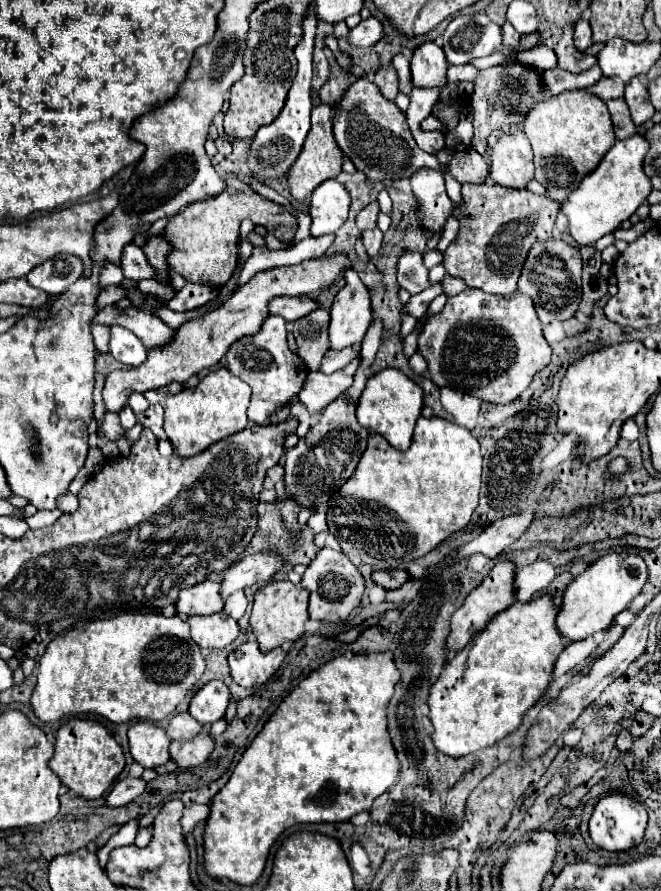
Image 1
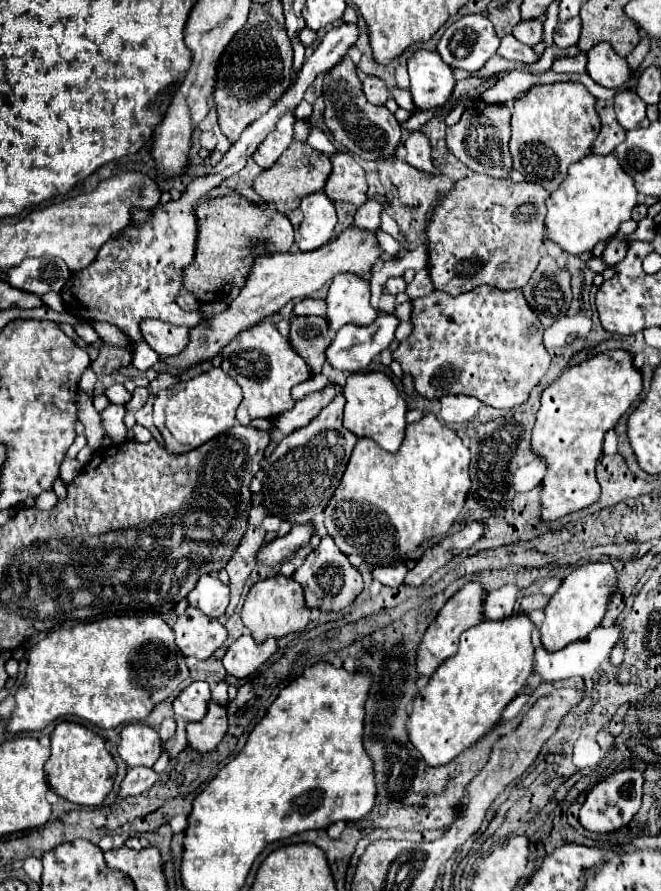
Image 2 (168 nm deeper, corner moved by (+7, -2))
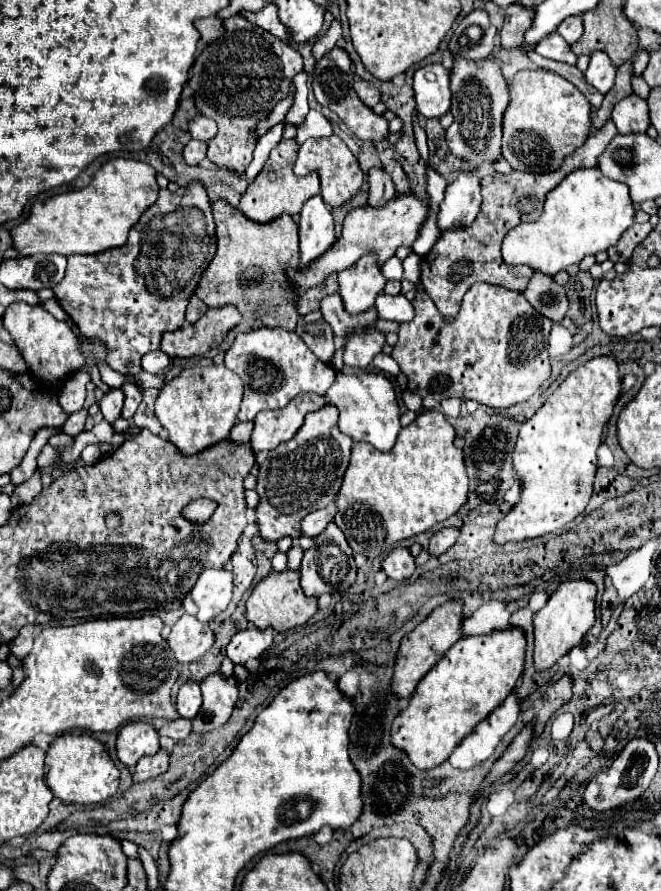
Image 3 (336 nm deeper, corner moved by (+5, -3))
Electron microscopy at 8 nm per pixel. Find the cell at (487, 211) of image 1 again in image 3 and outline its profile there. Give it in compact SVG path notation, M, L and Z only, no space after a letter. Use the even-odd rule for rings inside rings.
M607 121L605 127L595 131L575 153L567 155L563 165L551 173L543 175L533 175L533 173L523 173L523 171L511 171L511 173L491 173L485 175L481 181L481 195L483 195L483 205L481 211L471 227L459 229L459 231L447 231L439 237L439 241L433 245L433 249L423 257L421 261L421 285L429 293L429 297L435 301L437 309L441 315L451 321L457 317L463 295L471 285L483 281L491 285L501 285L511 291L523 291L531 279L529 267L511 267L501 261L501 241L511 231L523 221L535 221L539 219L543 211L543 201L545 195L571 171L581 169L581 167L597 167L597 157L603 153L603 147L617 135L617 129L613 121Z

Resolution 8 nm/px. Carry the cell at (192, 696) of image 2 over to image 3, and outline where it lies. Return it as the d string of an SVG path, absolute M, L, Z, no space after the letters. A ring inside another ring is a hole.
M191 681L191 683L185 683L179 687L179 693L177 693L177 713L185 719L193 719L197 715L197 711L201 709L201 689L199 689L199 683Z

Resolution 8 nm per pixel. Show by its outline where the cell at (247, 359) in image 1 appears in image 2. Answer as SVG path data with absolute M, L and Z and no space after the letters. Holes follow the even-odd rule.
M261 320L251 330L241 332L233 342L221 350L223 372L229 374L243 388L243 402L237 408L237 422L249 426L255 418L277 418L293 408L291 388L311 376L305 360L295 354L289 340L283 338L271 320Z

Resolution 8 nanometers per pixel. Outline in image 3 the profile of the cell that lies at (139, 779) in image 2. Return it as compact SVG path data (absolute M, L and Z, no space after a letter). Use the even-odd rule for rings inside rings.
M161 749L155 755L147 755L147 757L139 759L139 763L135 767L135 773L133 773L133 781L141 783L141 781L153 779L157 775L163 775L169 767L169 755L171 753L167 749Z

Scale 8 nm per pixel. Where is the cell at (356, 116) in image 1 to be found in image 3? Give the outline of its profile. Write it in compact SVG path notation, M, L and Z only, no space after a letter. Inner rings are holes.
M333 47L327 55L323 55L317 63L315 63L315 71L313 71L313 93L315 93L315 99L329 107L331 111L335 111L339 115L339 119L361 139L361 141L383 141L387 139L389 135L389 129L387 129L387 121L381 117L381 115L375 115L367 105L361 103L361 99L355 95L353 87L351 87L351 59L349 55L345 53L345 49L341 47Z

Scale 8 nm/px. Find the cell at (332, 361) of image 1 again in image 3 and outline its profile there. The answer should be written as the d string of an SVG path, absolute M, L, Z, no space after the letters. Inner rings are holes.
M363 329L363 331L355 331L355 335L347 337L345 343L345 365L351 367L367 367L373 357L381 351L381 347L385 345L385 335L373 329Z

